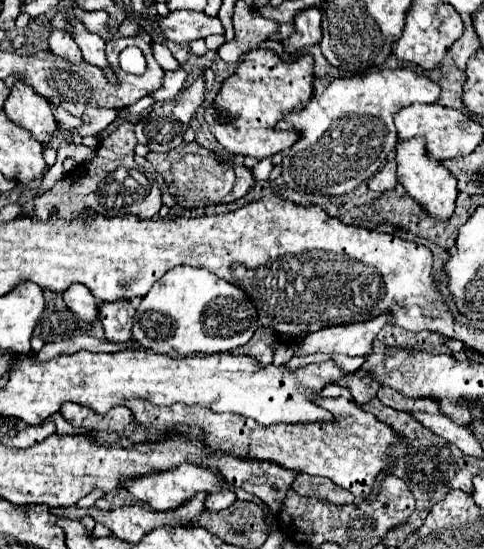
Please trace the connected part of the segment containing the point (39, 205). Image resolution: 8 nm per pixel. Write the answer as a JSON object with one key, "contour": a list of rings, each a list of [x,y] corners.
{"contour":[[[122,121],[108,137],[104,137],[96,149],[96,155],[88,161],[78,165],[72,173],[56,181],[56,185],[42,195],[34,197],[34,211],[38,219],[48,219],[52,209],[56,207],[64,219],[78,217],[82,209],[96,211],[106,217],[120,217],[120,215],[140,215],[142,219],[150,219],[158,215],[162,207],[162,193],[156,179],[148,179],[142,167],[134,161],[134,147],[136,147],[134,123]]]}

